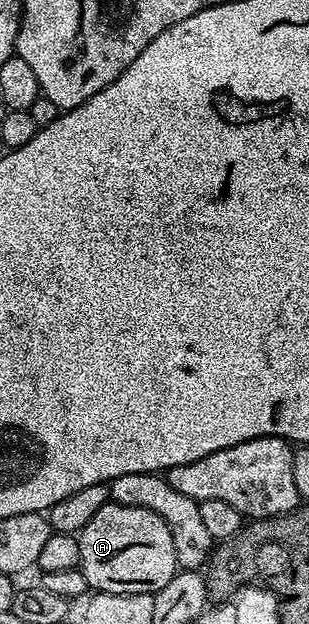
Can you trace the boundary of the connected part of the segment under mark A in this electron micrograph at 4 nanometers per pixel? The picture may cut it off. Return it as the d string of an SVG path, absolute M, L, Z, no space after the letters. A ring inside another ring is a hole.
M107 503L84 523L84 527L76 534L80 543L80 568L84 579L88 579L90 589L100 593L158 593L160 587L172 583L180 566L175 547L172 543L172 533L168 531L168 523L156 515L148 507L132 507L131 505L116 505Z

